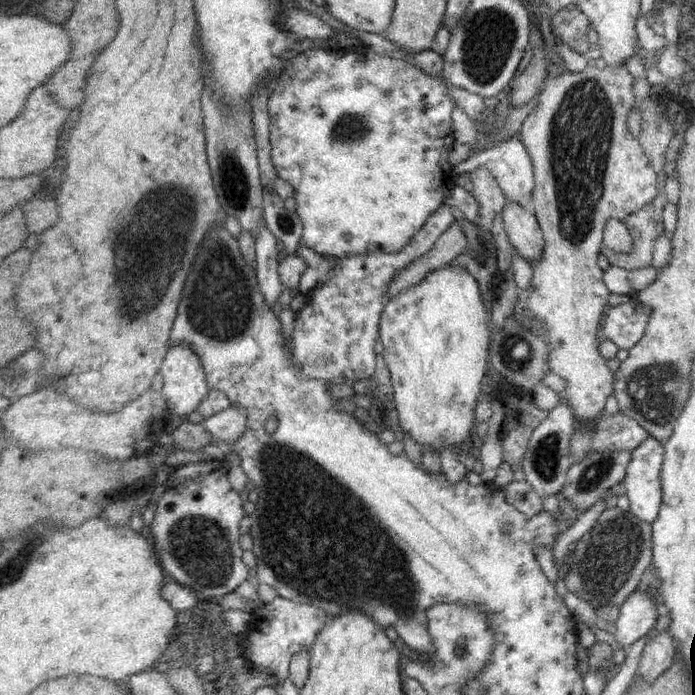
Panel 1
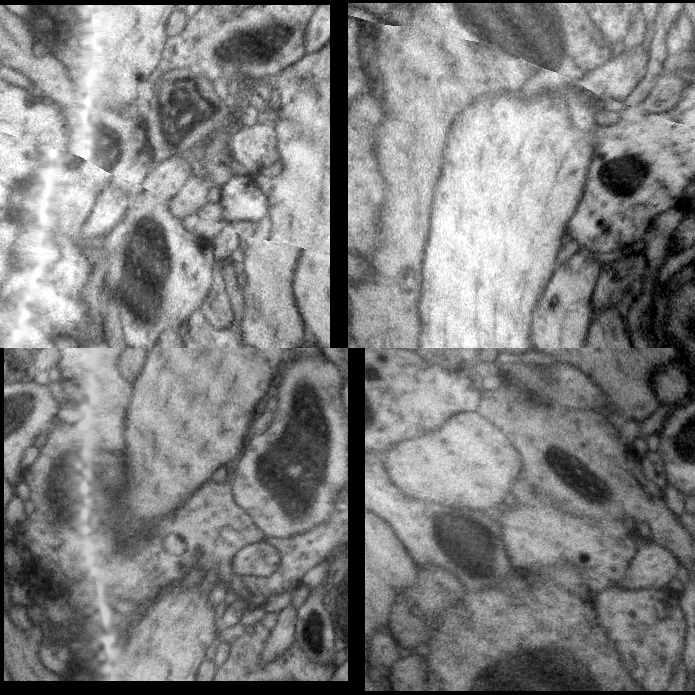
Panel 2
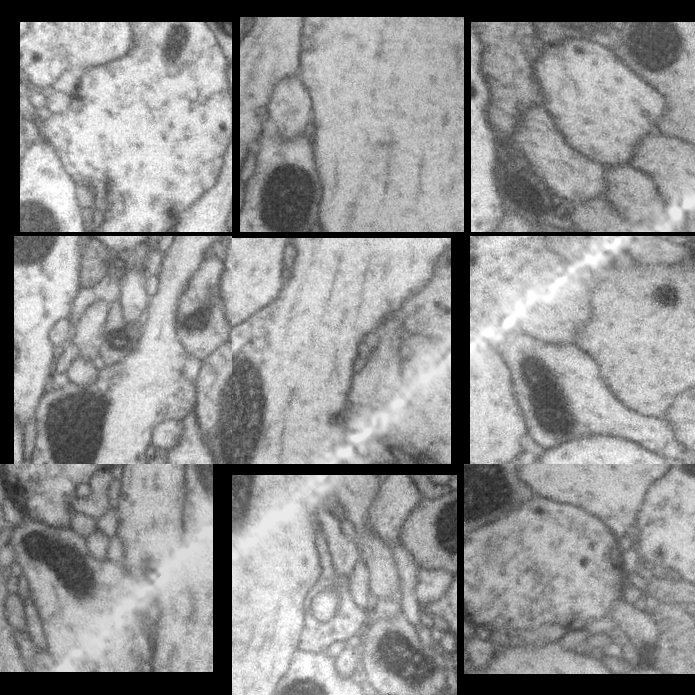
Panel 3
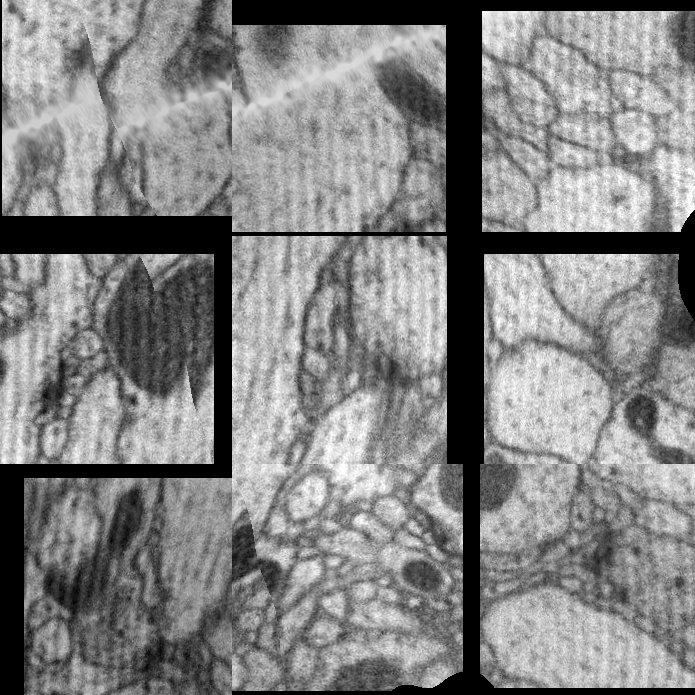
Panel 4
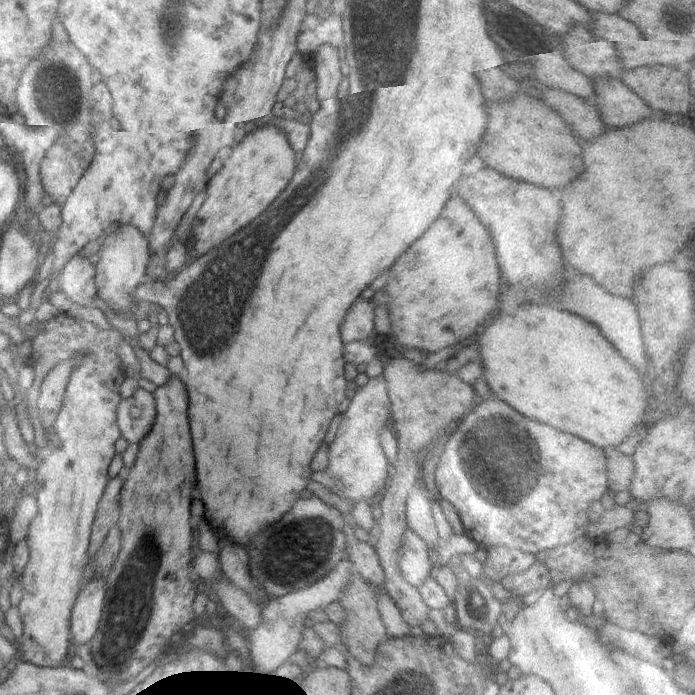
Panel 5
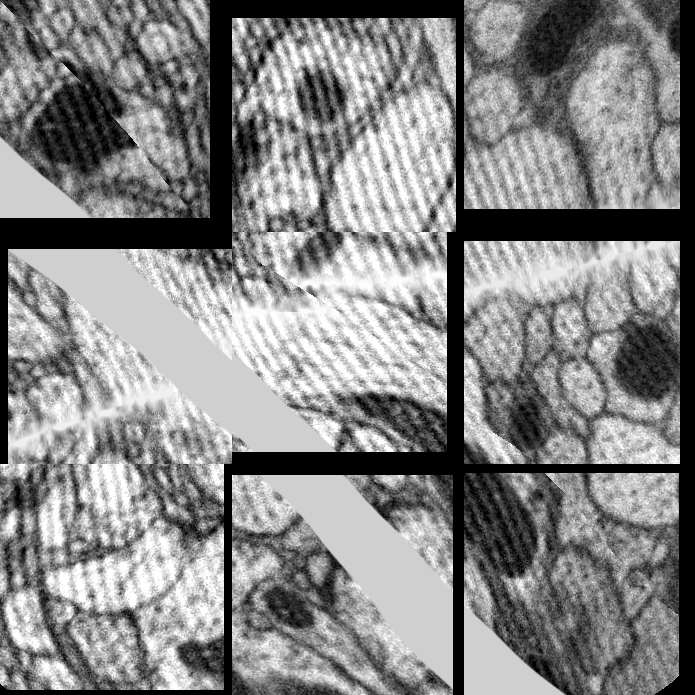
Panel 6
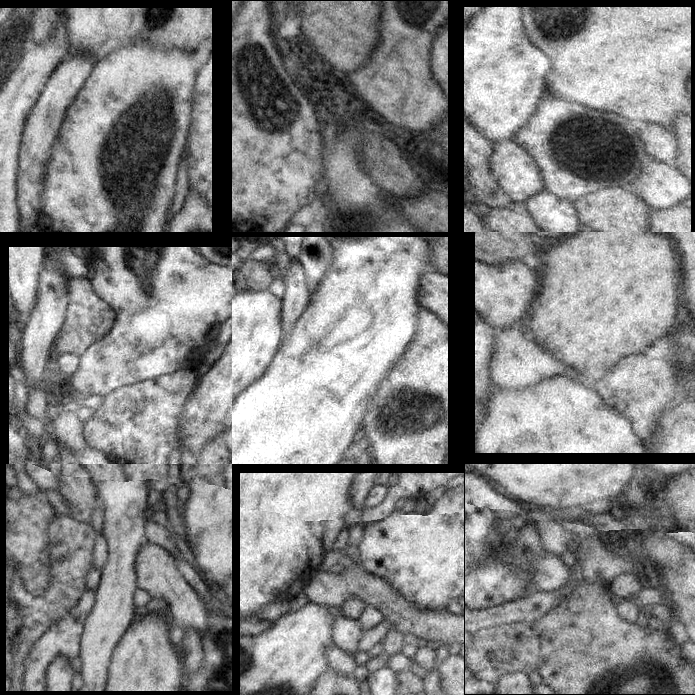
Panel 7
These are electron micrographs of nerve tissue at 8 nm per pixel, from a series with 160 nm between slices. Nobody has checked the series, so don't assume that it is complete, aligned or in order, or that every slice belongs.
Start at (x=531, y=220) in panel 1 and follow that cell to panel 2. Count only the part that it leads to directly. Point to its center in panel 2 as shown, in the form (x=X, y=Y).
(x=166, y=182)

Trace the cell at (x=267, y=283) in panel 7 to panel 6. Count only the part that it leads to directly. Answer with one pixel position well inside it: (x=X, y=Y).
(x=301, y=536)

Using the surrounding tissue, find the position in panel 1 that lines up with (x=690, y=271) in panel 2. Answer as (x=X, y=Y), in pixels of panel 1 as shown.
(x=485, y=77)

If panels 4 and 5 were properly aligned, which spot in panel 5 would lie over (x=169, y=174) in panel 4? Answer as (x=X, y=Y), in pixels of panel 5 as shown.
(x=235, y=178)

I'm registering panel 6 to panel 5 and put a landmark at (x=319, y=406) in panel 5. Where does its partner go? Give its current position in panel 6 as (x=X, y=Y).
(x=219, y=276)

